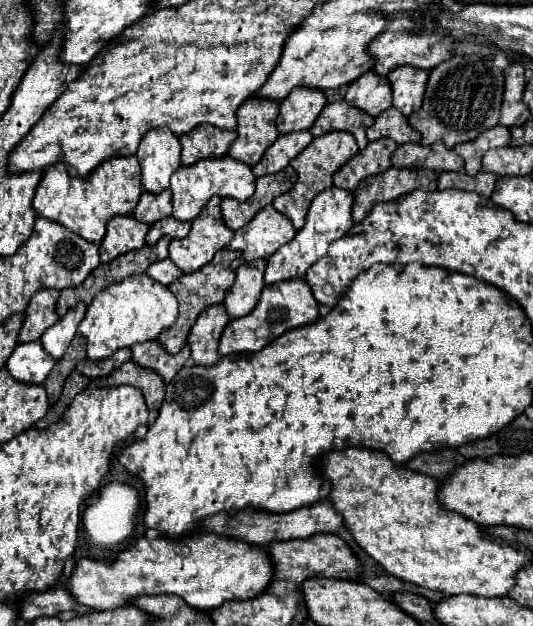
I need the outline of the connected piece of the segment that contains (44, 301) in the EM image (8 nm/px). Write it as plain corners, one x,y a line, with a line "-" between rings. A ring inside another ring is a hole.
40,289
36,291
36,295
32,295
20,329
20,337
18,337
20,343
38,341
42,333
60,319
56,313
56,297
50,291
52,289

